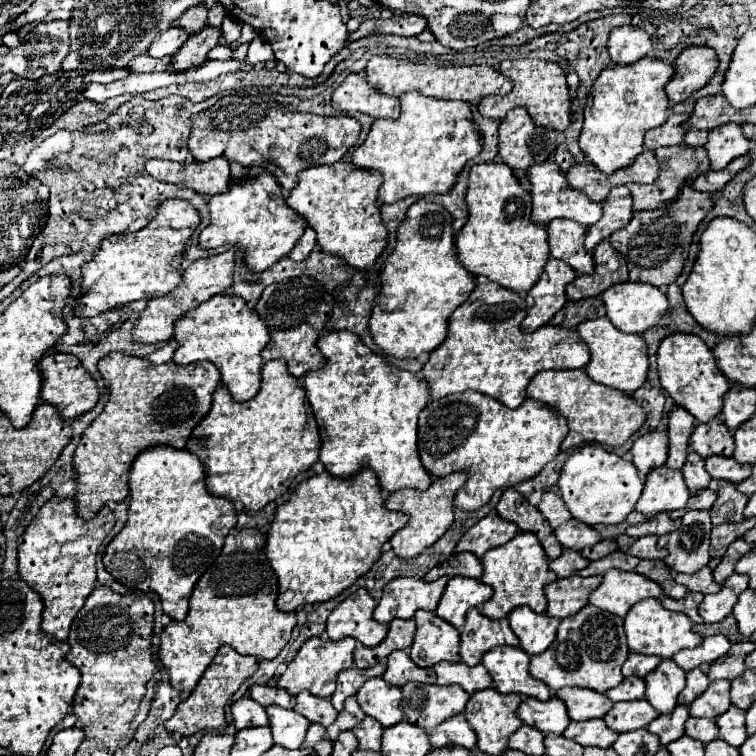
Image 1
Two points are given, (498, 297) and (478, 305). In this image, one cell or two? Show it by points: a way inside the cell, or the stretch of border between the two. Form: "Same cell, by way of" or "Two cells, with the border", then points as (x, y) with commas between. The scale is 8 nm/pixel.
Same cell, by way of (487, 298)

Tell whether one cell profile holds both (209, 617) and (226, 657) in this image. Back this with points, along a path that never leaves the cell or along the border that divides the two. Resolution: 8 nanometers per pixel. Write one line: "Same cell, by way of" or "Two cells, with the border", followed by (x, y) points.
Two cells, with the border (192, 691), (196, 688), (198, 681), (200, 681), (204, 671), (214, 660), (221, 646), (229, 645), (238, 653), (256, 657), (259, 660)

